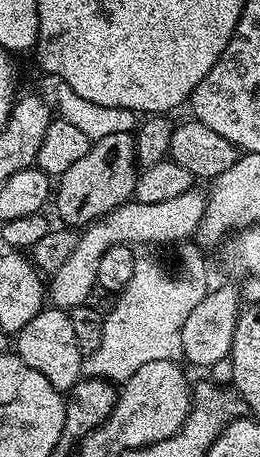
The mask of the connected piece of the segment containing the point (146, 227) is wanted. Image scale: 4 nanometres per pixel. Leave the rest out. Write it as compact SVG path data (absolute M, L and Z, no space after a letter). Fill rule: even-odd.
M201 187L189 188L180 198L171 198L168 202L152 202L140 204L127 202L119 208L113 208L101 220L94 221L79 235L76 250L68 257L68 262L56 270L48 280L48 300L53 307L69 310L79 308L87 303L90 295L98 288L97 271L100 258L106 251L117 244L174 244L177 240L186 240L197 233L200 222L204 218L207 193Z

